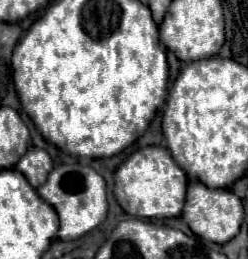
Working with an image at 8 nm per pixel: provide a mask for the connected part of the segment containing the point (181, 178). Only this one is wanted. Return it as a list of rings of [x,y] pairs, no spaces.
[[[147,146],[133,152],[115,172],[115,198],[135,218],[177,218],[181,216],[187,192],[187,176],[163,146]]]

